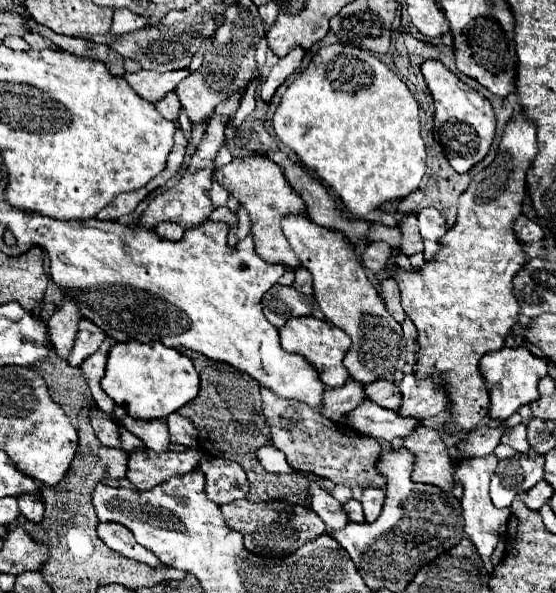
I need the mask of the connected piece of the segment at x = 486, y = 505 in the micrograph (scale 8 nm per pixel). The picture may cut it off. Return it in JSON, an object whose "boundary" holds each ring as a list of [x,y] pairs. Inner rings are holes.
{"boundary":[[[494,453],[484,455],[484,457],[462,457],[460,461],[456,461],[456,467],[454,467],[454,475],[464,487],[464,497],[462,497],[462,511],[464,511],[462,515],[464,515],[464,521],[466,521],[464,531],[468,535],[468,539],[476,545],[476,549],[478,549],[482,561],[484,561],[484,567],[488,571],[494,569],[490,557],[492,557],[492,551],[498,543],[498,529],[502,525],[506,525],[508,517],[510,517],[510,509],[498,509],[490,501],[488,487],[490,487],[490,479],[492,479],[496,467],[498,467],[498,457]]]}

